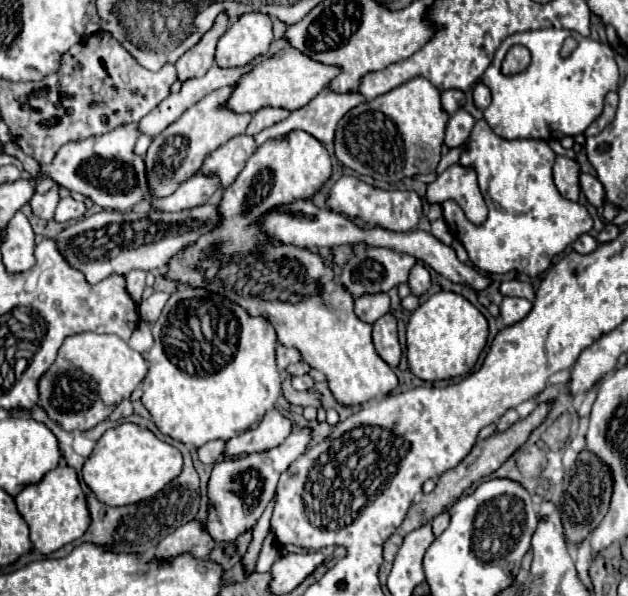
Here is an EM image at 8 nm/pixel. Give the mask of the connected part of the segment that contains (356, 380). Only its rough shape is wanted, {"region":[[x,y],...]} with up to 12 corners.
{"region":[[308,132],[264,142],[168,276],[262,316],[352,408],[398,386],[332,266],[258,234],[330,178]]}

